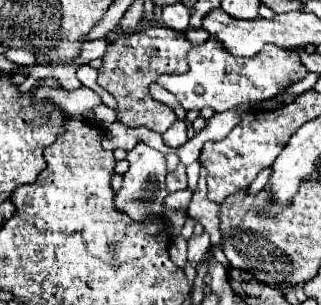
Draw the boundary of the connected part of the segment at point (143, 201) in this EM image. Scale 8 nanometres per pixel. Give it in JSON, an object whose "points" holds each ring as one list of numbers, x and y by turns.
{"points":[[138,142,138,146,134,146,126,160,130,162,128,172,124,174,124,182,122,188,116,192,116,208,124,210,132,220,144,220,150,214,162,216,162,200,168,196,168,190,164,186,164,178,166,178,166,156,154,148,150,148,144,142]]}

